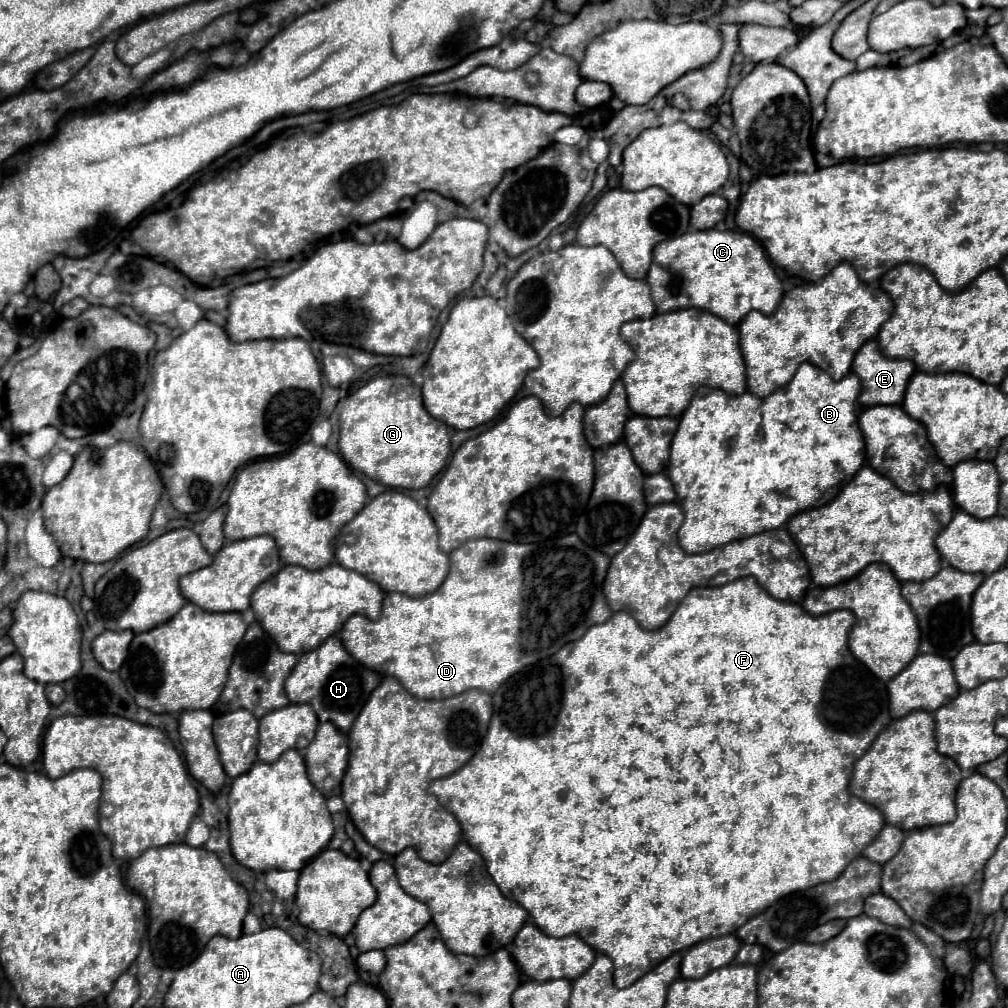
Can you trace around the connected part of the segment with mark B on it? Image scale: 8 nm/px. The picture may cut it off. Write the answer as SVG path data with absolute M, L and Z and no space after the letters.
M809 362L799 366L787 386L765 398L751 392L731 396L719 388L699 388L691 406L683 412L671 442L669 478L685 512L679 546L687 554L709 552L731 540L775 530L795 514L831 502L865 464L865 442L855 416L859 392L861 382L853 372L835 382Z

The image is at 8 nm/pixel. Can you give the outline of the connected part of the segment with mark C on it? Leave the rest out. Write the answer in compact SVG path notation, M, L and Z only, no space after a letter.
M693 230L657 244L647 282L659 312L699 308L733 326L737 326L751 310L773 314L783 300L783 284L761 242L751 234L733 230Z

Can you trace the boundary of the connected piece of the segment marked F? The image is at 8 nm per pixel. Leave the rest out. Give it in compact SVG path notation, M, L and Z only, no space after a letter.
M747 576L747 578L739 578L735 582L723 584L719 588L693 588L689 592L689 596L677 606L677 610L673 612L671 620L659 628L659 630L643 630L631 614L627 612L615 612L605 624L597 624L591 626L585 636L575 642L575 644L565 644L555 656L551 656L551 662L545 668L537 668L535 672L539 676L539 680L535 682L535 698L529 696L521 696L519 698L519 706L527 712L527 720L523 720L523 736L515 736L515 732L511 732L511 728L503 728L503 720L499 720L499 712L493 714L491 724L489 724L489 732L483 738L477 754L457 772L453 772L451 776L439 778L435 780L429 790L437 796L439 804L445 806L449 812L455 814L455 818L461 824L463 836L465 840L483 856L487 870L491 874L491 878L495 880L495 884L499 886L499 890L503 892L503 896L517 900L535 920L535 924L547 932L549 936L569 936L569 934L577 934L581 940L585 940L587 944L591 944L599 954L607 954L613 964L615 964L615 986L617 988L627 988L631 986L635 980L639 980L643 974L647 974L649 970L653 970L659 962L663 962L667 956L671 956L673 952L691 948L693 944L707 940L711 936L723 936L723 934L731 934L737 932L737 928L741 924L745 924L751 916L755 916L757 912L765 910L769 904L773 904L775 900L779 900L781 896L787 896L791 892L797 890L805 890L811 888L815 884L821 882L829 882L835 880L851 860L855 860L861 850L871 844L877 834L881 832L885 820L883 816L869 804L865 804L859 798L853 798L849 794L849 780L851 780L851 772L853 772L853 762L863 756L863 752L869 748L869 744L873 744L875 736L883 730L885 722L883 716L889 714L887 712L887 686L883 680L873 680L875 676L849 652L847 646L847 638L849 638L849 630L855 624L855 616L851 610L835 610L823 616L809 616L805 614L805 610L799 604L791 604L791 602L781 602L775 600L773 596L769 596L755 578Z

